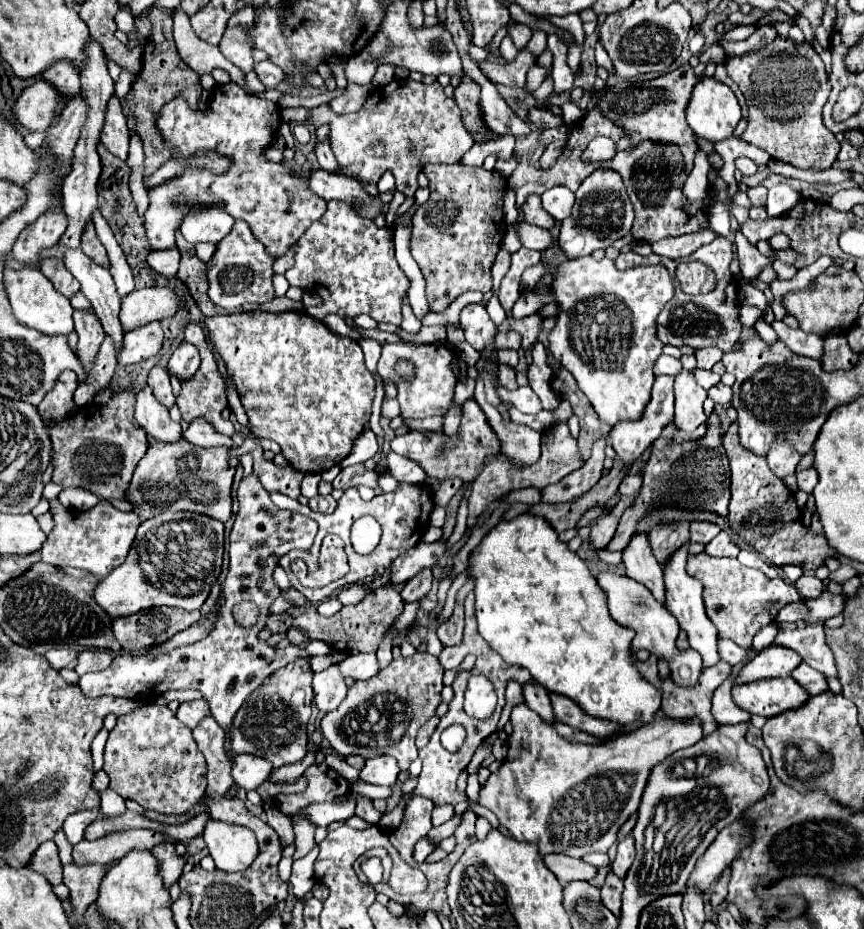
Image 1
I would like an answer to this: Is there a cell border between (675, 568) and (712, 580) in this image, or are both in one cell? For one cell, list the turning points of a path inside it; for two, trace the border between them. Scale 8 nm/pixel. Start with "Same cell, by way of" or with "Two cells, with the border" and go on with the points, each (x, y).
Two cells, with the border (690, 554), (686, 570), (689, 575), (700, 579), (700, 582), (703, 584), (704, 591), (702, 596), (706, 614), (717, 628), (718, 638)

